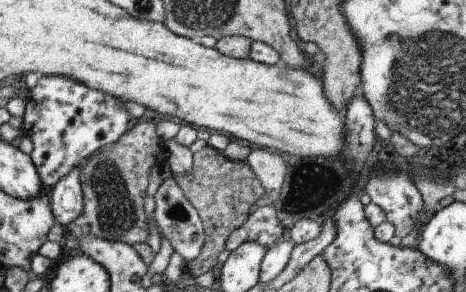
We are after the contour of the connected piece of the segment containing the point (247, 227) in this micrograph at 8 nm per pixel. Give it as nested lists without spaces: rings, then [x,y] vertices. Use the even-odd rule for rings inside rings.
[[[270,203],[258,204],[250,217],[228,233],[224,250],[234,251],[242,241],[258,241],[258,245],[272,245],[283,238],[285,232]]]

